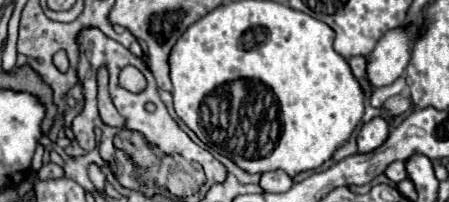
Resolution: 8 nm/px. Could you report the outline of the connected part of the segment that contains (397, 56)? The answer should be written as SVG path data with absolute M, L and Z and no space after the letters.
M396 27L378 41L376 49L366 57L366 79L372 87L392 85L398 77L404 75L414 37L416 27Z

